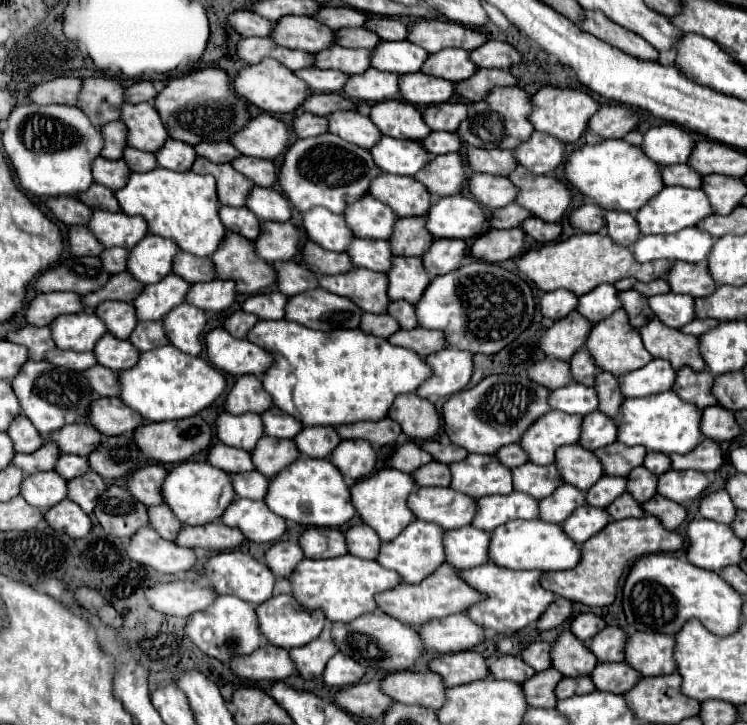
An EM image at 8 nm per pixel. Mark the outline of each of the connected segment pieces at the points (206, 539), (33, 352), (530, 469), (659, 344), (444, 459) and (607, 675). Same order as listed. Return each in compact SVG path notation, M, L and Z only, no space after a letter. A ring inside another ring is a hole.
M219 521L201 525L201 527L189 527L185 525L177 539L175 545L179 547L203 547L203 549L211 549L211 551L229 551L235 549L245 537L237 531L231 529Z
M27 325L27 327L21 327L17 331L11 331L5 335L7 341L11 343L19 343L23 347L27 347L29 351L29 357L33 361L43 361L45 353L49 349L55 349L55 343L51 341L51 333L47 327L33 327L33 325Z
M525 463L511 469L511 475L513 475L513 489L527 493L535 499L551 495L563 483L559 473L555 471L555 465L541 467L535 463Z
M651 319L639 329L645 349L655 359L667 359L673 369L689 365L693 371L703 371L705 363L699 353L697 337L685 335L677 329L667 329L661 321Z
M423 441L421 449L427 451L435 461L439 463L455 463L455 461L463 461L463 457L467 457L467 451L463 447L455 447L455 445L441 445L439 441Z
M623 661L623 663L597 663L589 677L599 691L625 693L639 681L641 675L635 673L635 669L631 669Z

